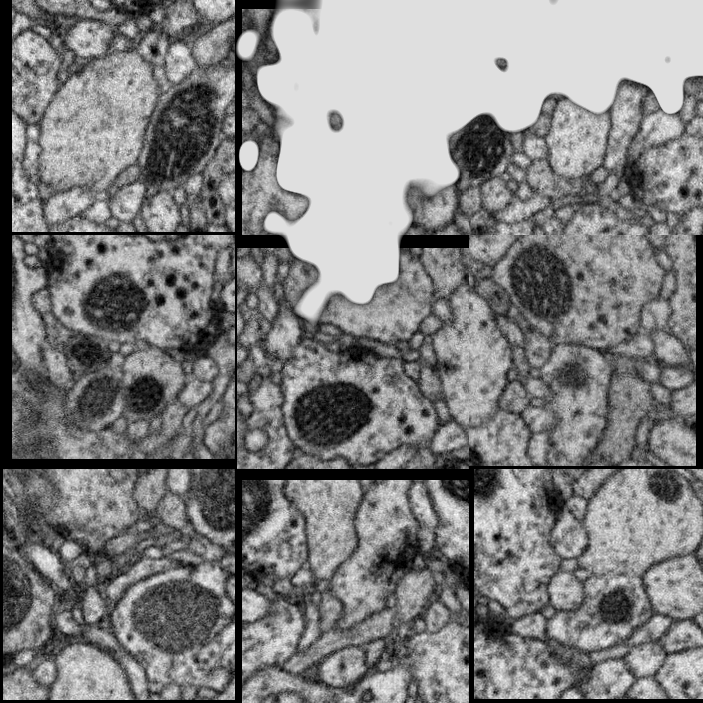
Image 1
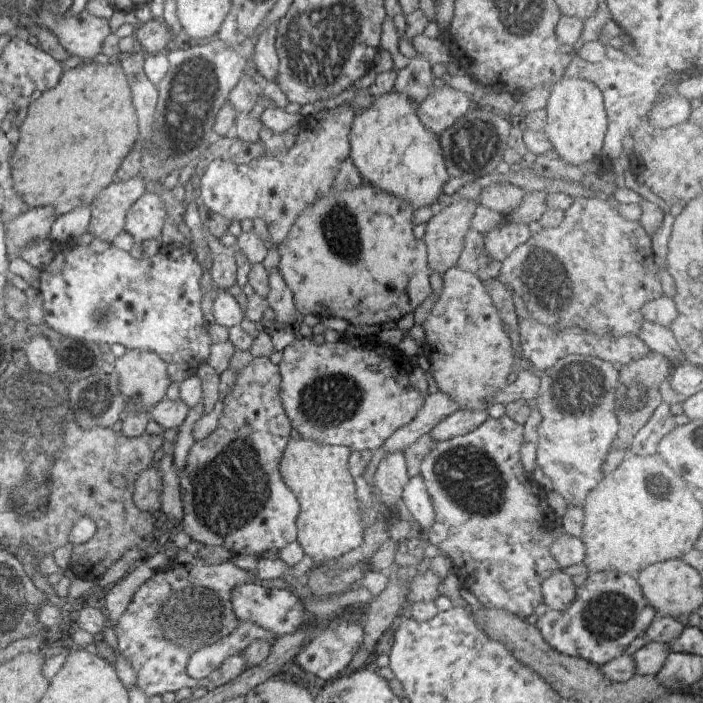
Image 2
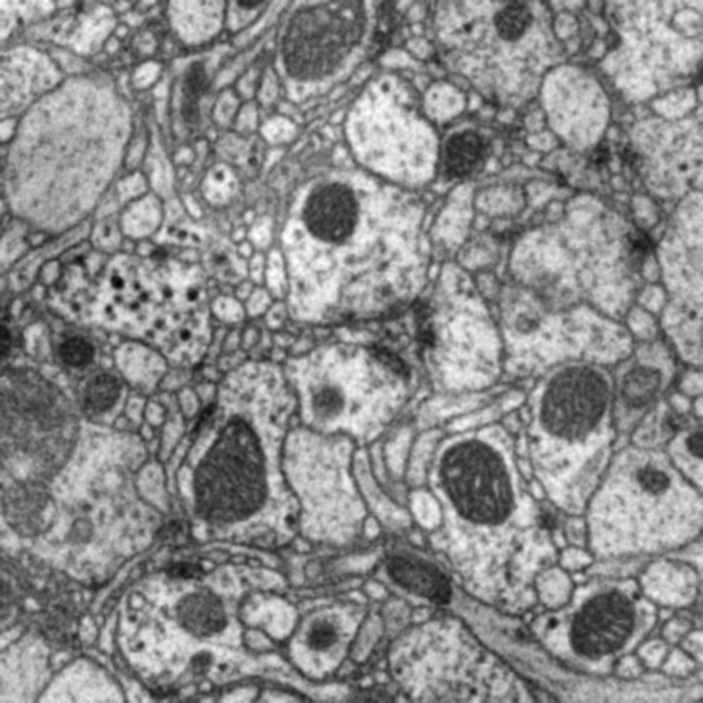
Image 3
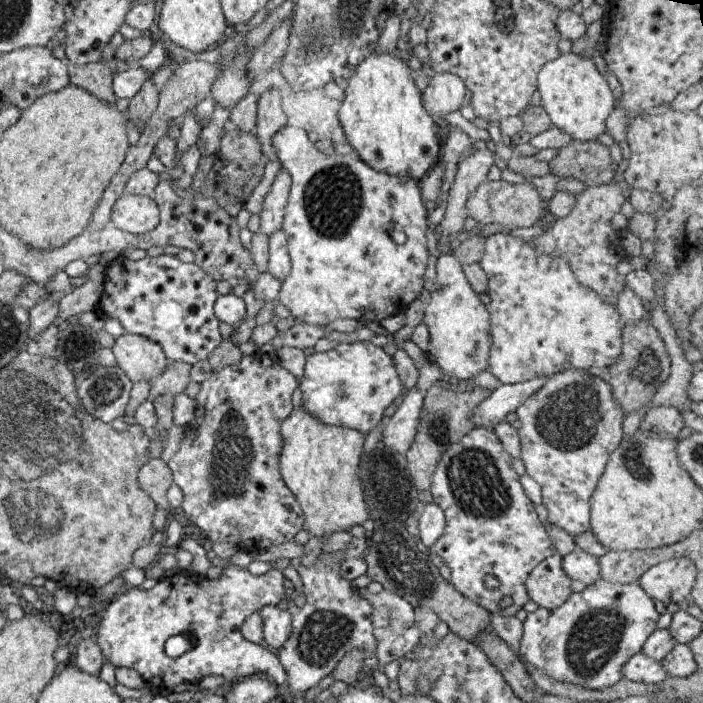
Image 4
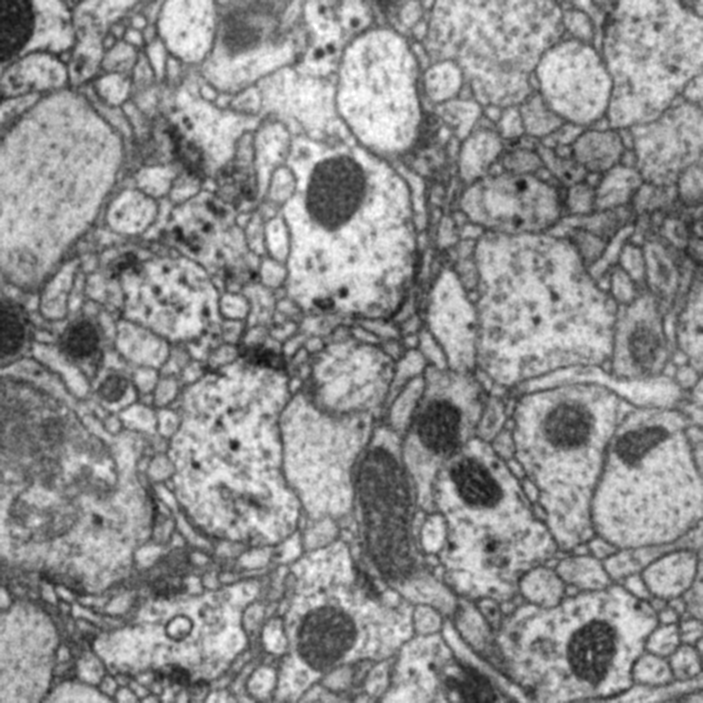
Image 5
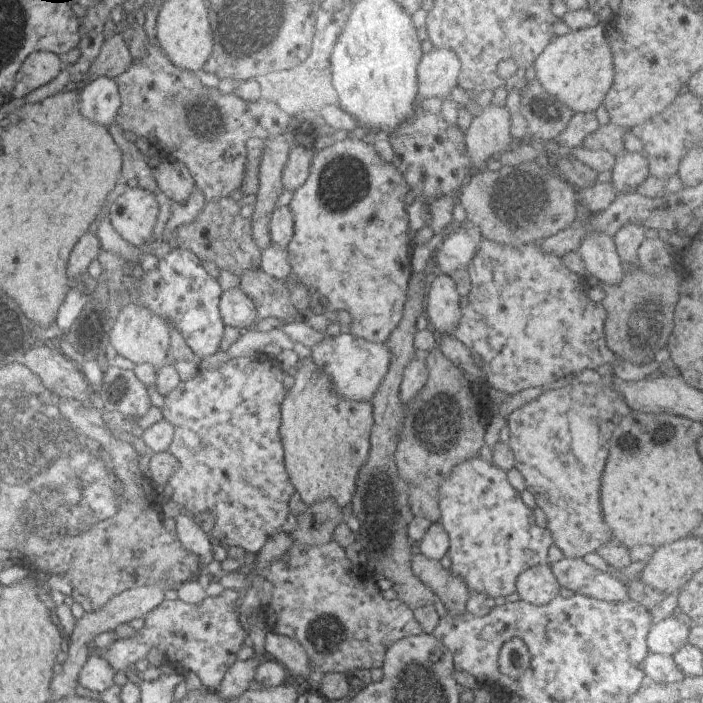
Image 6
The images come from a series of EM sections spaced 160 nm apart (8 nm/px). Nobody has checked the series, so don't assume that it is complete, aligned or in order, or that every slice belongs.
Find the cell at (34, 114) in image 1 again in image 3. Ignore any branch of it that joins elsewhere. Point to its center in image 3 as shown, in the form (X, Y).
(8, 80)

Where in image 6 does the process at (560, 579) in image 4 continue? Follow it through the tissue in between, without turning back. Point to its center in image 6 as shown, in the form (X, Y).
(538, 586)

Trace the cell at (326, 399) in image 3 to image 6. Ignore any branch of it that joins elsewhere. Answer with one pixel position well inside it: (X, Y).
(355, 366)

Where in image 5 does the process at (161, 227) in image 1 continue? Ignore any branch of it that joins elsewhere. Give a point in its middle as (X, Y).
(131, 211)

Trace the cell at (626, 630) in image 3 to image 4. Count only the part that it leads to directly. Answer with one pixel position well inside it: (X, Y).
(586, 642)

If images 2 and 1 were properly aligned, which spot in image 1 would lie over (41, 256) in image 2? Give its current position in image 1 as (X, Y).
(52, 246)

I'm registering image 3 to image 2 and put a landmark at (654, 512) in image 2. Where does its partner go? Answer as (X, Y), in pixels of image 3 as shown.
(654, 512)

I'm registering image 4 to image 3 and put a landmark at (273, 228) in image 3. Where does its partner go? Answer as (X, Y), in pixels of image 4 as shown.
(273, 228)

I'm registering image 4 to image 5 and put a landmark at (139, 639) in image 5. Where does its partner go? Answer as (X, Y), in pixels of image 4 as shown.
(139, 639)

